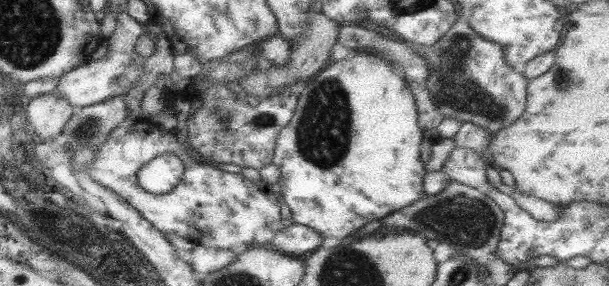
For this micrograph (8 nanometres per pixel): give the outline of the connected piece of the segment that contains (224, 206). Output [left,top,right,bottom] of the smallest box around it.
[86,119,280,254]

